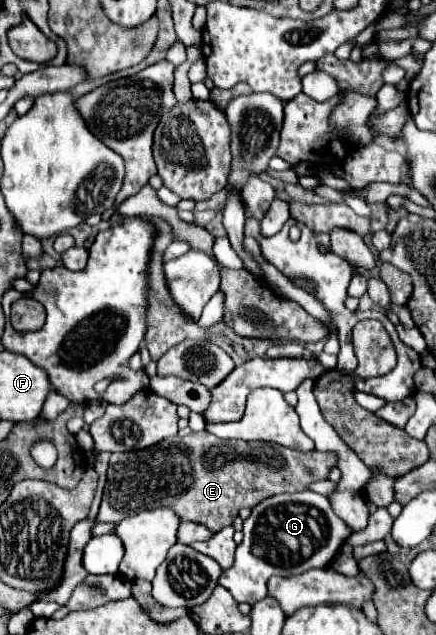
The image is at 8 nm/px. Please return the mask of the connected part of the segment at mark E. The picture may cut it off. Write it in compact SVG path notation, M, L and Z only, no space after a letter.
M190 433L188 437L168 437L148 449L130 451L130 453L112 453L108 467L108 481L104 487L102 505L98 511L98 523L120 523L126 515L144 509L170 507L182 521L194 521L206 525L212 533L220 531L238 517L242 507L254 507L260 501L278 495L278 493L294 493L308 489L310 483L328 479L332 467L336 467L338 457L322 451L294 451L282 445L270 445L264 441L224 441L214 437L212 433Z

